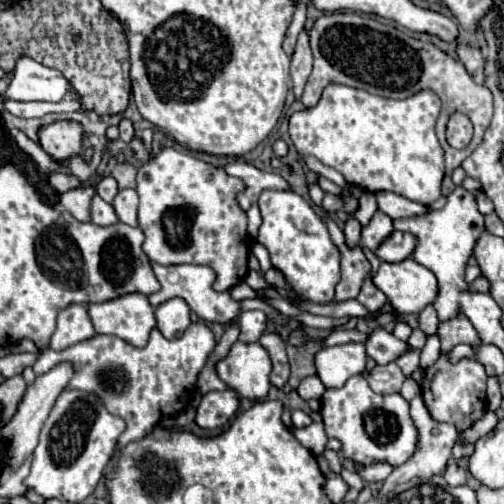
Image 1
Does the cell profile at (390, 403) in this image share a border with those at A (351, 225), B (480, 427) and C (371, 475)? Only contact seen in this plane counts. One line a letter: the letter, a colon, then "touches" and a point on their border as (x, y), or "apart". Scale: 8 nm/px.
A: apart
B: apart
C: touches (379, 462)

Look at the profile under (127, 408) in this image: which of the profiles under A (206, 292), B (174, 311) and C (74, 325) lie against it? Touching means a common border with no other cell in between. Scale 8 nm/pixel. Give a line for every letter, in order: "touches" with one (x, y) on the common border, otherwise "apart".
A: touches (203, 321)
B: touches (173, 338)
C: touches (71, 345)

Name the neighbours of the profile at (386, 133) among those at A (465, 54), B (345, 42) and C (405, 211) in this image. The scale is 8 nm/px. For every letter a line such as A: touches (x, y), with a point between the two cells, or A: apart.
A: apart
B: touches (397, 98)
C: touches (402, 196)

